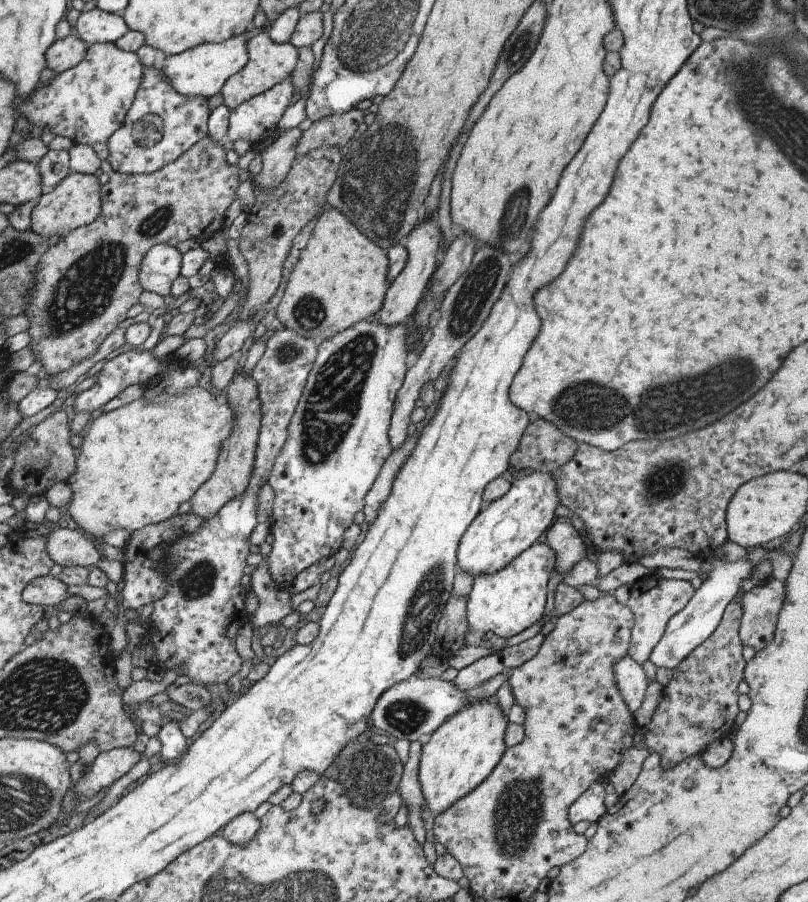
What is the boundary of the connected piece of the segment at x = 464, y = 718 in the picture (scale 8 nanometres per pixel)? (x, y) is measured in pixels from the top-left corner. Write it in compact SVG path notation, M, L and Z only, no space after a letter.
M493 696L462 708L432 733L430 742L421 750L419 765L421 792L432 814L444 814L492 774L507 748L504 742L507 722L506 714Z

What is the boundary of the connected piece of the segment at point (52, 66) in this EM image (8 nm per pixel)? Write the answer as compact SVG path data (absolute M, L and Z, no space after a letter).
M76 36L57 39L46 52L47 68L58 74L77 66L86 58L88 47Z

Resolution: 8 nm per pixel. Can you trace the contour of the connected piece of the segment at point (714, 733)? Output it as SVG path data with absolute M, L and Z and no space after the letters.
M738 598L726 606L722 621L706 642L674 669L674 679L664 688L662 700L654 710L650 724L645 727L644 742L651 752L660 758L662 770L678 766L682 760L691 755L700 755L714 740L723 740L730 732L736 731L734 718L739 713L738 698L741 695L738 686L745 680L746 662L742 656L743 644L740 642L739 629L742 621L742 606Z

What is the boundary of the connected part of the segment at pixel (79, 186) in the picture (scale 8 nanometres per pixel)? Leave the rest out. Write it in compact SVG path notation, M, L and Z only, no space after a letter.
M71 173L58 186L46 190L31 211L31 230L38 236L64 236L78 228L88 226L102 212L101 185L94 175Z

